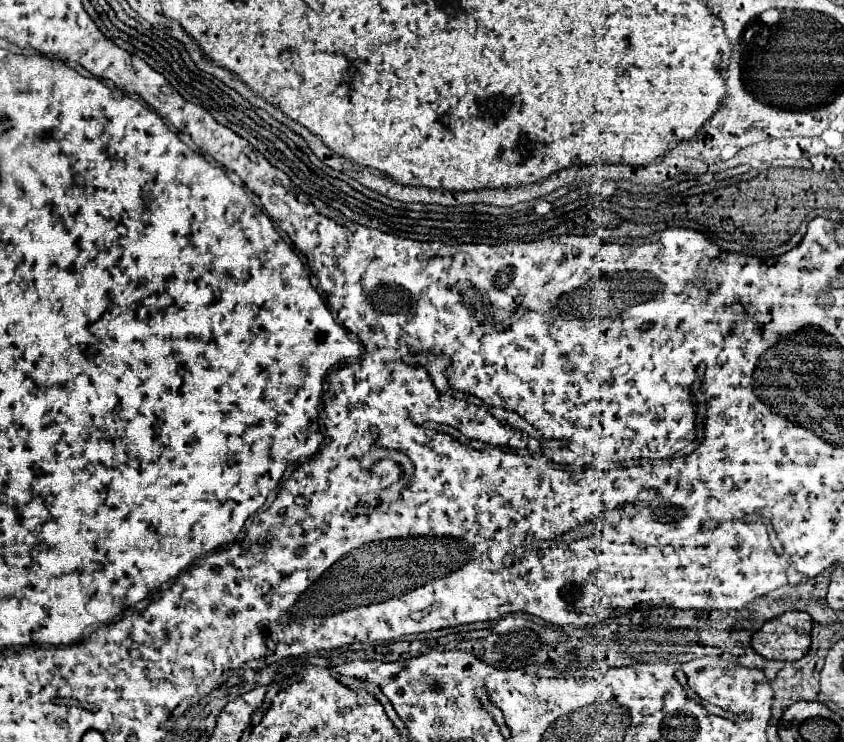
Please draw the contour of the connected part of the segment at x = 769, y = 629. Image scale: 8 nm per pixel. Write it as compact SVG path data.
M787 611L767 621L751 639L755 653L773 661L797 661L811 645L811 617L803 611Z

